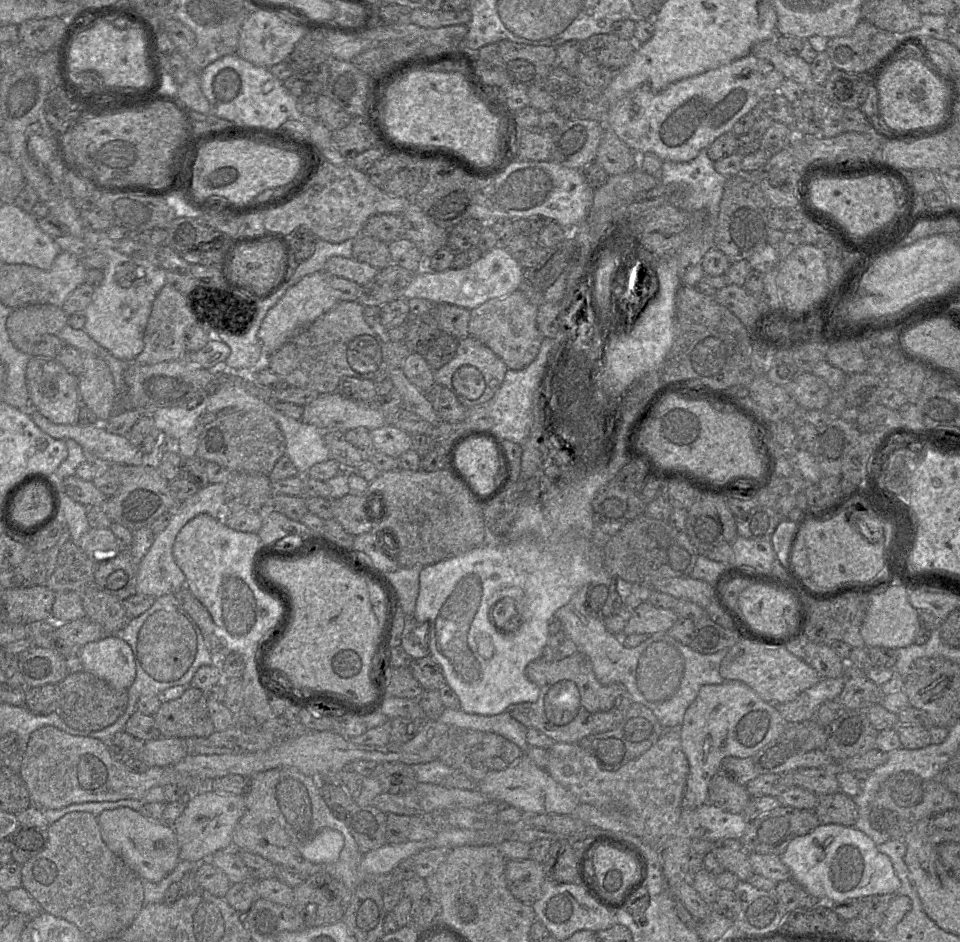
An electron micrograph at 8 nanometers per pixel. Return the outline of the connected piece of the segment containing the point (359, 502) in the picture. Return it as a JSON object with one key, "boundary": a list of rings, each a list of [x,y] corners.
{"boundary":[[[347,495],[332,501],[333,518],[344,530],[353,535],[372,531],[372,524],[364,514],[364,499],[367,495]]]}

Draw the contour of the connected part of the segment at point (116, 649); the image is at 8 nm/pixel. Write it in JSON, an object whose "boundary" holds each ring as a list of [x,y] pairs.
{"boundary":[[[117,635],[105,636],[77,649],[83,670],[116,689],[127,690],[136,677],[131,647]]]}

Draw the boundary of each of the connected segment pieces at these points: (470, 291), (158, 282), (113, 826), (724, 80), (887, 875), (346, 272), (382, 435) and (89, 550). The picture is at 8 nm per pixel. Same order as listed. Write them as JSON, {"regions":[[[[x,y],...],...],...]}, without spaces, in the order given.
{"regions":[[[[503,245],[485,252],[474,263],[461,269],[449,268],[433,271],[425,266],[414,274],[403,288],[403,299],[412,298],[430,300],[435,304],[451,304],[473,310],[488,300],[503,298],[519,289],[523,281],[523,269]]],[[[102,243],[100,247],[107,258],[107,265],[103,269],[104,278],[101,284],[94,288],[93,299],[85,310],[86,323],[83,330],[117,359],[133,362],[144,349],[145,329],[154,301],[166,285],[166,271],[154,260],[129,257],[120,253],[115,249],[114,243]]],[[[127,807],[104,810],[97,816],[97,821],[106,846],[141,879],[159,882],[180,861],[179,846],[172,825],[151,820]]],[[[749,54],[716,69],[675,82],[659,92],[634,90],[610,107],[606,113],[605,126],[637,155],[655,154],[662,161],[688,162],[719,136],[731,132],[733,126],[762,99],[776,94],[784,80],[783,74],[771,63]]],[[[820,824],[810,833],[793,839],[780,859],[790,870],[791,878],[822,903],[839,903],[848,899],[891,894],[901,886],[890,858],[879,852],[872,839],[855,827]]],[[[343,256],[330,257],[324,266],[324,271],[330,276],[338,276],[365,285],[371,281],[380,269],[353,258]]],[[[393,423],[371,430],[372,450],[399,458],[411,449],[411,435]]],[[[90,528],[77,544],[95,563],[114,557],[120,552],[110,529]]]]}

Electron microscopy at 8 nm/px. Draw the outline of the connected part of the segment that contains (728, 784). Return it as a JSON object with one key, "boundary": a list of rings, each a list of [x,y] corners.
{"boundary":[[[721,769],[710,781],[708,802],[724,811],[742,814],[750,800],[746,786],[736,782]]]}

